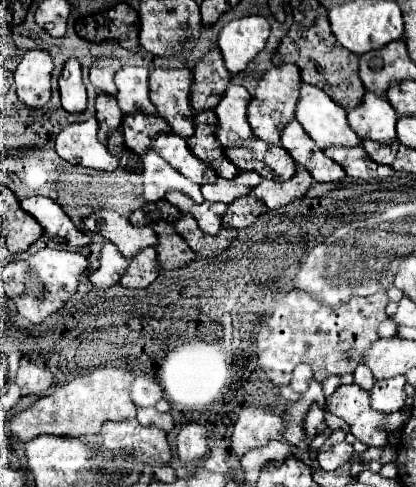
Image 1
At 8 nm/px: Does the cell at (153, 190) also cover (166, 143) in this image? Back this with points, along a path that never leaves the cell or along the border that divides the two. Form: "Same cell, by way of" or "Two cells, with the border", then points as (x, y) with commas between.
Two cells, with the border (152, 149), (164, 158), (172, 168), (175, 168), (188, 180), (199, 184), (201, 187)

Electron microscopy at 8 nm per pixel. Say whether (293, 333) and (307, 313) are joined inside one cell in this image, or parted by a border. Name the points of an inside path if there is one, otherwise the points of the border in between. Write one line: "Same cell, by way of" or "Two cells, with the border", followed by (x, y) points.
Same cell, by way of (302, 326)

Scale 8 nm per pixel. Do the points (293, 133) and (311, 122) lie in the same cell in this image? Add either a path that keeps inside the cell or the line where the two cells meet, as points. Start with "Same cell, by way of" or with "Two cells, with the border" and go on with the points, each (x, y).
Two cells, with the border (295, 119), (302, 125), (306, 134), (310, 135), (316, 146), (324, 151)

